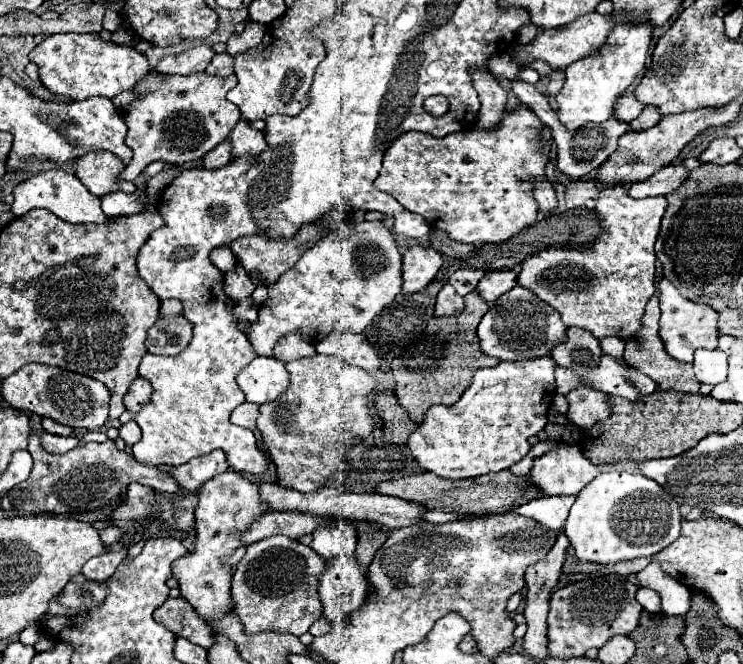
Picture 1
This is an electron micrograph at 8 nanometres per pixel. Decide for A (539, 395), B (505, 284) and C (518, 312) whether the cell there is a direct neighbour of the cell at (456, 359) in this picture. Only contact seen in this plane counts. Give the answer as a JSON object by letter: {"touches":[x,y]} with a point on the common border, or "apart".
{"A":{"touches":[460,395]},"B":{"touches":[481,296]},"C":{"touches":[479,340]}}

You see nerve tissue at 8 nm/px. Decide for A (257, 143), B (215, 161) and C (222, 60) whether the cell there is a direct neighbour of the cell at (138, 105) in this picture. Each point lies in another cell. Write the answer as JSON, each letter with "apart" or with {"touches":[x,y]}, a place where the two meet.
{"A":{"touches":[234,127]},"B":{"touches":[214,147]},"C":{"touches":[217,76]}}

